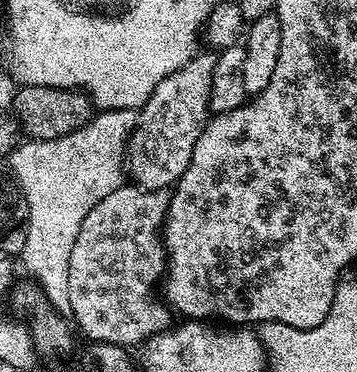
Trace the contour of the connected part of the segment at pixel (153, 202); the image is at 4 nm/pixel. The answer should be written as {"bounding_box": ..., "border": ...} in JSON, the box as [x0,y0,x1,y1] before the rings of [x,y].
{"bounding_box":[67,183,170,347],"border":[[[126,183],[120,189],[111,191],[107,199],[95,203],[95,207],[87,211],[87,219],[83,219],[79,227],[79,239],[75,239],[75,247],[71,247],[67,287],[69,313],[76,328],[80,332],[82,329],[89,336],[90,342],[106,341],[112,345],[137,347],[148,341],[153,334],[170,328],[169,306],[164,300],[157,298],[156,301],[153,298],[153,288],[156,285],[158,288],[167,268],[163,240],[167,214],[169,214],[169,193],[166,190],[142,189],[141,186],[132,183]]]}

